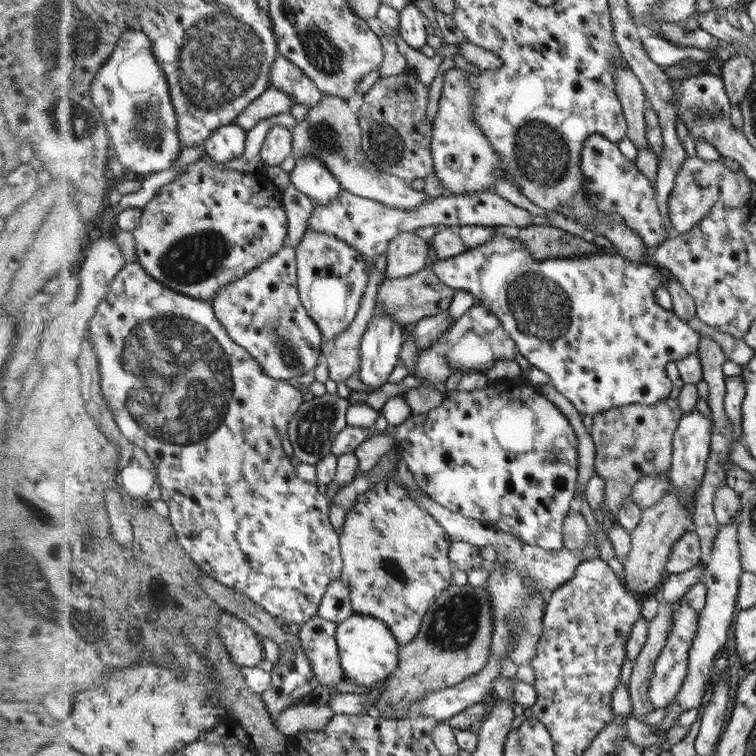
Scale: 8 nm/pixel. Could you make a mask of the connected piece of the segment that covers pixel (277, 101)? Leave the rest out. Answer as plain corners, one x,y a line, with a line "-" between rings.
270,88
260,99
250,104
240,118
236,118
236,123
242,125
244,129
252,130
254,126
258,126
262,120
280,116
280,114
288,114
292,112
294,106
298,106
298,100
290,94
279,90
278,88

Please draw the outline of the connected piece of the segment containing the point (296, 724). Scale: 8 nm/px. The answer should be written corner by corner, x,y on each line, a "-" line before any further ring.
301,704
291,707
283,713
283,716
275,720
278,729
286,733
288,738
295,736
302,730
324,730
324,726
330,722
335,712
328,706
314,706

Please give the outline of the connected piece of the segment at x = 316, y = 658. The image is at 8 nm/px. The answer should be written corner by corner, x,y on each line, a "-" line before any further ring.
317,614
302,626
299,633
318,682
333,692
337,690
338,682
344,678
335,639
336,627
335,622

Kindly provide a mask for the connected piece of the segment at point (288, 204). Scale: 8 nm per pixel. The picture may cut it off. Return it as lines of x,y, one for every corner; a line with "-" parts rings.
290,179
289,187
284,191
284,210
288,212
288,245
297,248
304,238
308,218
314,209
314,203
310,197
298,190
294,182

